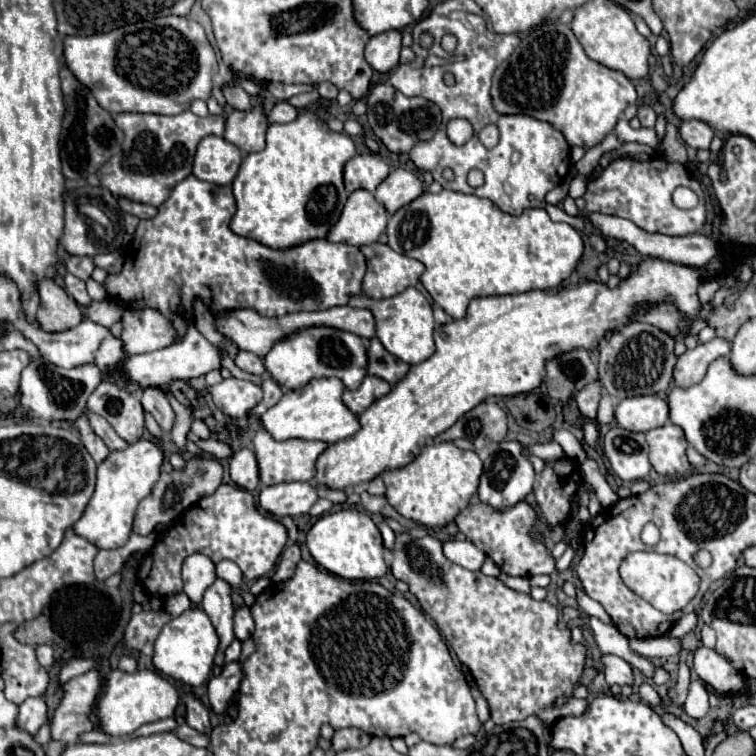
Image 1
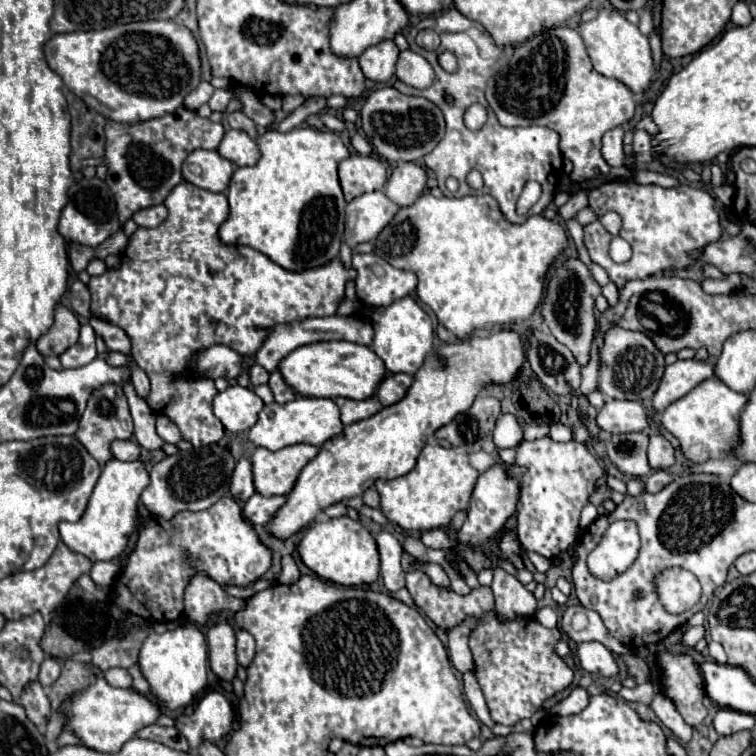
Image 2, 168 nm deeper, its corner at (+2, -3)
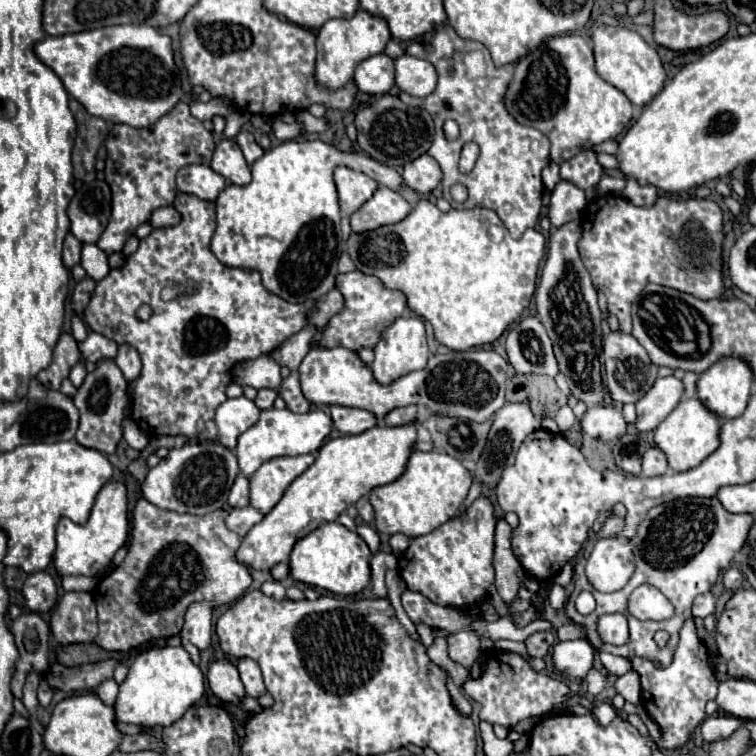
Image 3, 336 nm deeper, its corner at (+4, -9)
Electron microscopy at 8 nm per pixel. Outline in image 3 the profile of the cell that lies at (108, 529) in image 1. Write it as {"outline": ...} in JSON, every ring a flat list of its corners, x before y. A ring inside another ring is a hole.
{"outline":[[107,482,95,498,95,506,85,524,73,524,69,518,61,518,57,526,57,550,53,554,55,570,61,576,97,576,125,544,129,532,127,496,121,482]]}

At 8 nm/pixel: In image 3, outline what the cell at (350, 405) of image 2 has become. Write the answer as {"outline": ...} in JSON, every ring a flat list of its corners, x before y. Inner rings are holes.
{"outline":[[331,406,331,420,341,434,361,434,377,424,371,412,345,406]]}

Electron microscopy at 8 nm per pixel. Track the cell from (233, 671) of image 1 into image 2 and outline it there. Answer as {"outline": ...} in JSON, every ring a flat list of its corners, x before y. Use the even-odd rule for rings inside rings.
{"outline":[[207,694,191,716,175,718,175,728,187,738,191,750,195,750,201,740,219,742,233,722,233,710,223,694]]}

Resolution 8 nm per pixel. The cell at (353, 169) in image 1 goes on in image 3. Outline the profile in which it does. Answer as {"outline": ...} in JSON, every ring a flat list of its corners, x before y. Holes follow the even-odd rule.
{"outline":[[339,166,335,170,335,184,337,184,337,192,339,192,341,212,345,216,351,216,355,210,359,210,373,196,373,192,379,186,367,174,345,168,345,166]]}

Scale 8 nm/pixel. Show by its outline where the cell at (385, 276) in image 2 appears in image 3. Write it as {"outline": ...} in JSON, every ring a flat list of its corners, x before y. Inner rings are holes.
{"outline":[[357,270,347,272,347,274,337,274,335,288,341,292,341,296,345,300,345,308,329,320,329,326,323,330,323,336,321,336,321,344,319,344,321,348,339,348,341,346,355,354,363,348,373,348,379,344,383,330,387,330,387,326,391,326,391,322,395,322,395,318,403,316,403,312,407,308,407,300,405,300,403,292,389,290,381,284,379,278,367,276]]}

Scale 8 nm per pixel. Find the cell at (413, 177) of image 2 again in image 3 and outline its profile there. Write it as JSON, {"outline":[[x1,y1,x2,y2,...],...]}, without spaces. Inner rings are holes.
{"outline":[[421,154,417,160,407,162,403,170,405,184,421,194,429,194,433,188,437,188,441,184,441,178,443,172,429,154]]}

